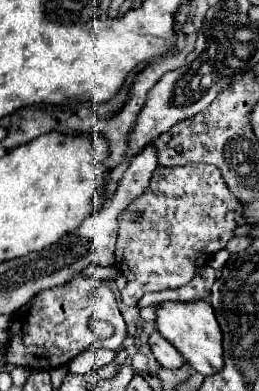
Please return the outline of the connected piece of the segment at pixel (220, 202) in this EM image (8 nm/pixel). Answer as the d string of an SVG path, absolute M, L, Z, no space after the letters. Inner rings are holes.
M187 164L179 168L159 166L153 172L147 192L135 198L119 216L119 238L115 268L127 278L121 300L137 306L143 294L179 288L193 280L209 256L223 250L233 230L243 224L243 210L231 198L217 166Z

